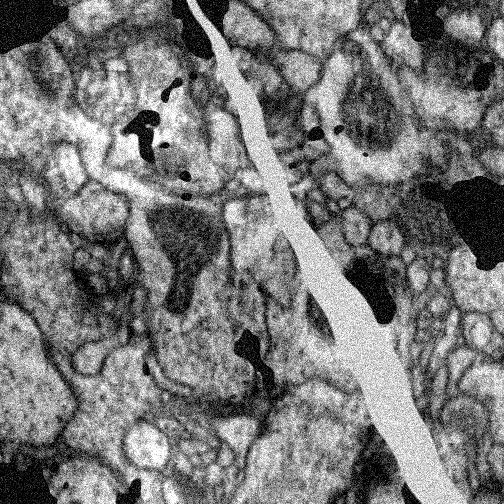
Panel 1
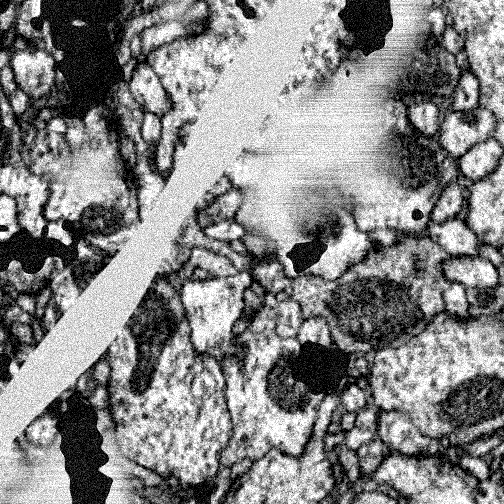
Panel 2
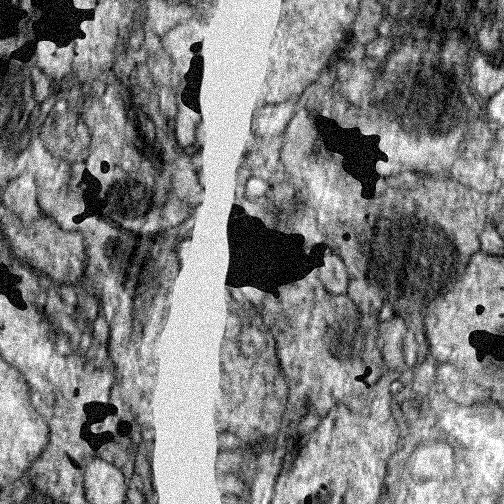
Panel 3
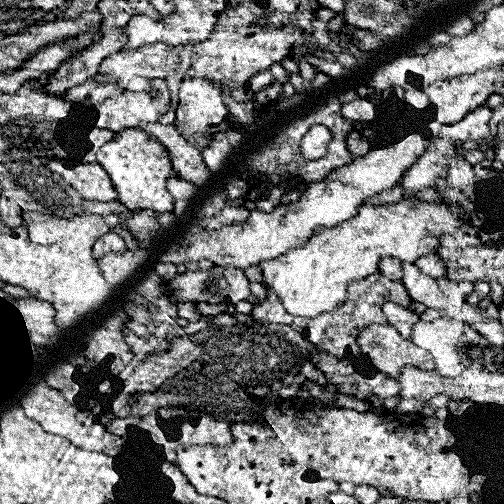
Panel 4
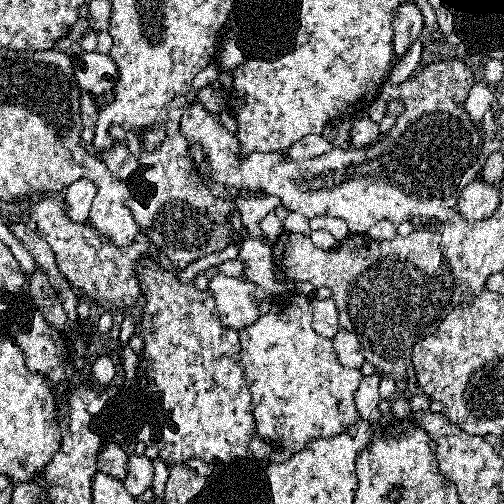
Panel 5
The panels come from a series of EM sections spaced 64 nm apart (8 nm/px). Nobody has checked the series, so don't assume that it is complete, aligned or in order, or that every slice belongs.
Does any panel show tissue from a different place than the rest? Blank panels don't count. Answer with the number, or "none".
4

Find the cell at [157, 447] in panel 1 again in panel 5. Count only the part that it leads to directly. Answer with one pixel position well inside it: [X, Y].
[111, 503]

